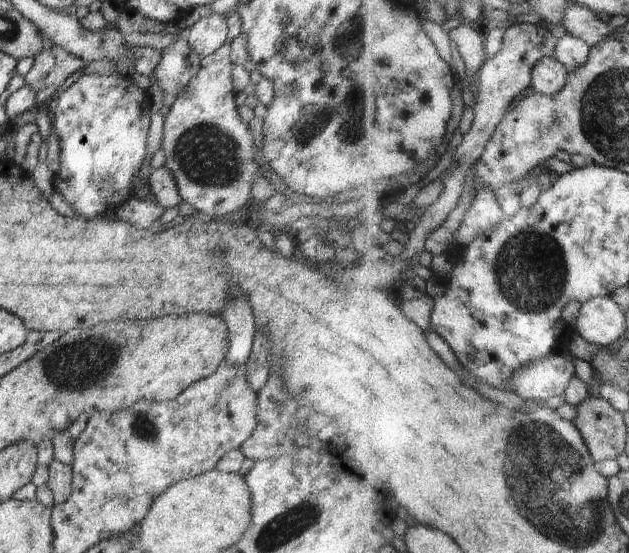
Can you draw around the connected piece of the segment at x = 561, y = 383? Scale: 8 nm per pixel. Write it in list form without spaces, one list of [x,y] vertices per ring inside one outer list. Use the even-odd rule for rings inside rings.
[[[554,352],[525,367],[515,376],[515,390],[525,400],[546,400],[562,396],[576,375],[576,366],[568,356]]]

